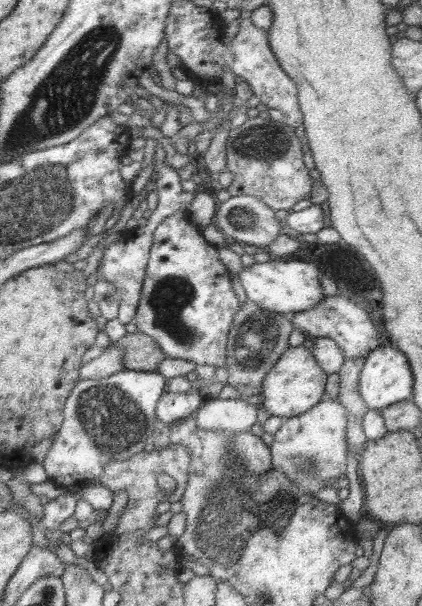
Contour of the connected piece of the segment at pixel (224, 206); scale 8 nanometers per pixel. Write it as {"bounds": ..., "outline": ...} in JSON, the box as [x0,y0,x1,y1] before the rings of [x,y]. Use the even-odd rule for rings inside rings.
{"bounds":[214,195,285,249],"outline":[[[250,195],[231,196],[225,202],[219,202],[214,216],[214,223],[227,237],[228,240],[266,249],[282,233],[285,226],[277,221],[276,211],[263,203],[258,197]]]}

